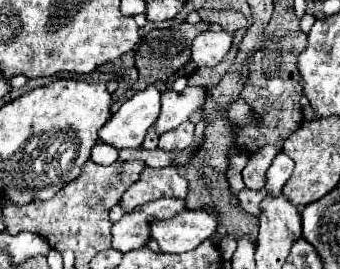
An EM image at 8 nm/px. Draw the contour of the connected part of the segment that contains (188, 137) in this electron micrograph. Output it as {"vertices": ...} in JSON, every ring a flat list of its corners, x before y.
{"vertices":[[189,121,181,123,177,129,171,129,159,137,158,147,165,151,185,149,193,143,193,131,195,131,193,123,189,123]]}

